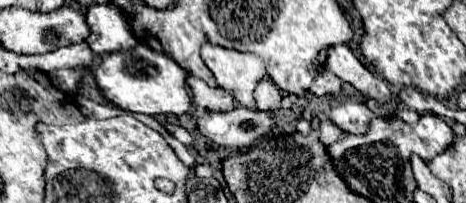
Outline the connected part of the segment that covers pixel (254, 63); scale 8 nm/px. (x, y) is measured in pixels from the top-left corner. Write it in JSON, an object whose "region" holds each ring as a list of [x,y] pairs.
{"region":[[[207,42],[201,48],[201,58],[213,72],[219,88],[227,90],[241,106],[251,110],[255,108],[253,90],[257,82],[265,76],[265,66],[259,56],[227,50]]]}

